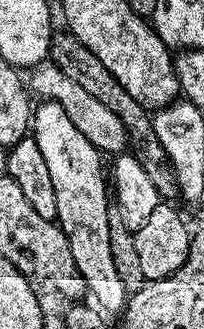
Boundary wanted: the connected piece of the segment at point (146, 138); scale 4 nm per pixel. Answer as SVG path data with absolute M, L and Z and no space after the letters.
M70 31L62 32L56 32L51 38L50 64L56 65L65 75L69 75L69 79L73 79L73 83L78 83L83 90L89 91L93 99L105 103L105 107L109 107L109 111L113 111L113 115L117 115L117 119L125 123L130 144L136 145L133 149L135 157L141 163L141 167L145 167L145 175L149 175L153 187L157 187L160 198L174 198L177 193L175 172L167 161L165 147L161 147L155 134L152 114L144 105L137 103L137 99L133 99L133 95L129 95L129 91L125 91L125 87L121 87L121 83L117 83L113 75L109 75L109 67L105 67L105 63L101 63L101 59L97 59L97 55L93 55L93 51L85 47L85 43L81 43Z

